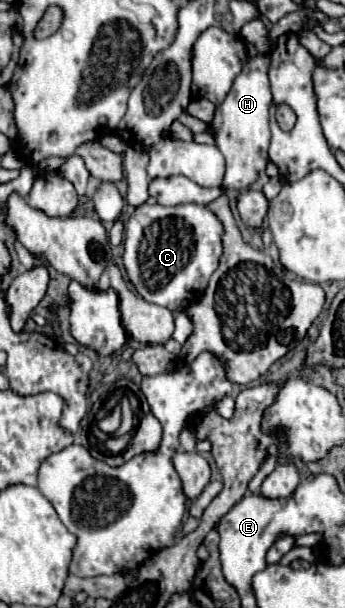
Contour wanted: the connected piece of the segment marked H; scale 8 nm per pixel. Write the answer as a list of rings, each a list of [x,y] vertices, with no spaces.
[[[257,55],[247,59],[241,73],[235,77],[231,91],[225,101],[217,107],[215,119],[211,123],[211,133],[215,145],[227,161],[227,171],[223,179],[225,189],[247,189],[259,177],[259,169],[269,163],[269,105],[271,105],[271,83],[269,83],[269,57]]]

